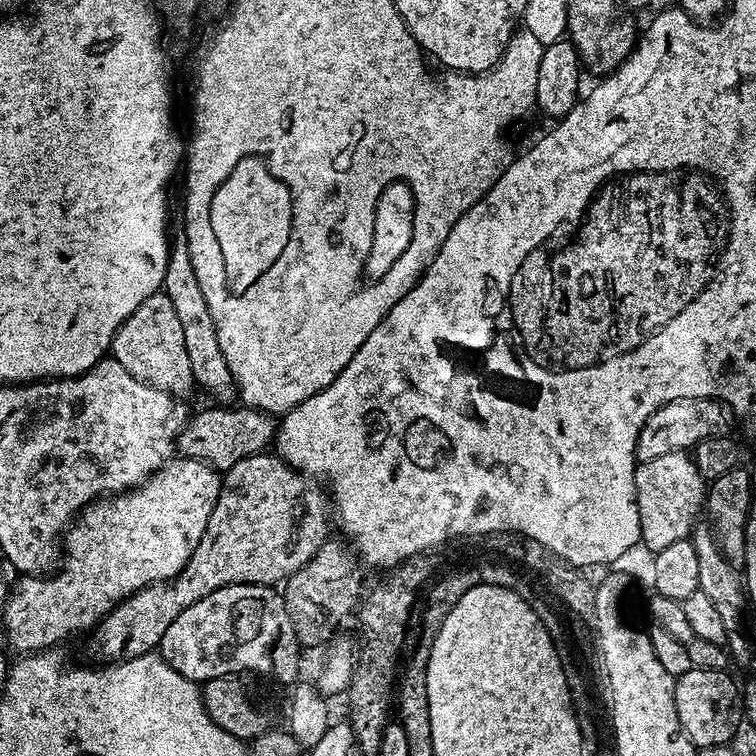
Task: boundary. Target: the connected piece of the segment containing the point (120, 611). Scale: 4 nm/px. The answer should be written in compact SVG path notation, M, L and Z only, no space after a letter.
M268 455L242 458L238 466L223 473L218 502L210 514L210 522L206 522L206 534L202 534L202 542L198 542L194 554L190 554L190 562L186 562L176 579L162 584L148 584L127 600L115 604L104 615L104 619L91 633L92 652L100 659L97 661L119 662L138 658L147 652L156 652L162 642L162 634L166 634L174 618L200 598L231 584L279 585L299 568L306 566L314 554L318 554L320 547L330 538L330 500L325 489L290 467L279 455Z

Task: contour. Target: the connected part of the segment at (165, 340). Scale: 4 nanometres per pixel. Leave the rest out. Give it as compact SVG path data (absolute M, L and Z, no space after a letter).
M163 290L146 298L146 302L142 302L138 310L134 310L130 318L126 318L126 322L122 322L112 339L110 356L122 366L126 366L126 374L138 378L143 384L166 390L177 398L187 397L187 392L196 388L196 379L190 370L190 357L186 351L186 338L182 334L178 313Z

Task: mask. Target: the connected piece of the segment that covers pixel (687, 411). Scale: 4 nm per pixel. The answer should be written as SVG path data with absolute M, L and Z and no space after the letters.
M678 398L674 402L666 402L666 406L654 410L654 414L646 418L636 439L636 459L645 464L654 458L662 458L662 454L688 452L706 438L729 435L733 431L732 420L734 413L722 400Z

